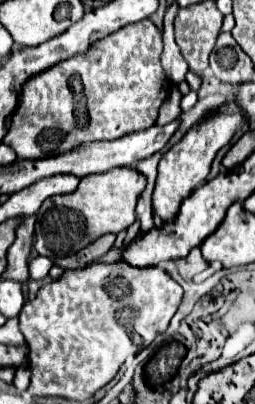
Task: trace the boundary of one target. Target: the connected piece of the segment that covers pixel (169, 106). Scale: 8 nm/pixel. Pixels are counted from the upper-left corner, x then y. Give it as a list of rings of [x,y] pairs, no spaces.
[[[171,86],[167,100],[163,102],[163,108],[159,108],[159,116],[157,116],[157,124],[167,124],[171,120],[175,120],[181,114],[179,108],[181,102],[181,92],[177,90],[177,86]]]

